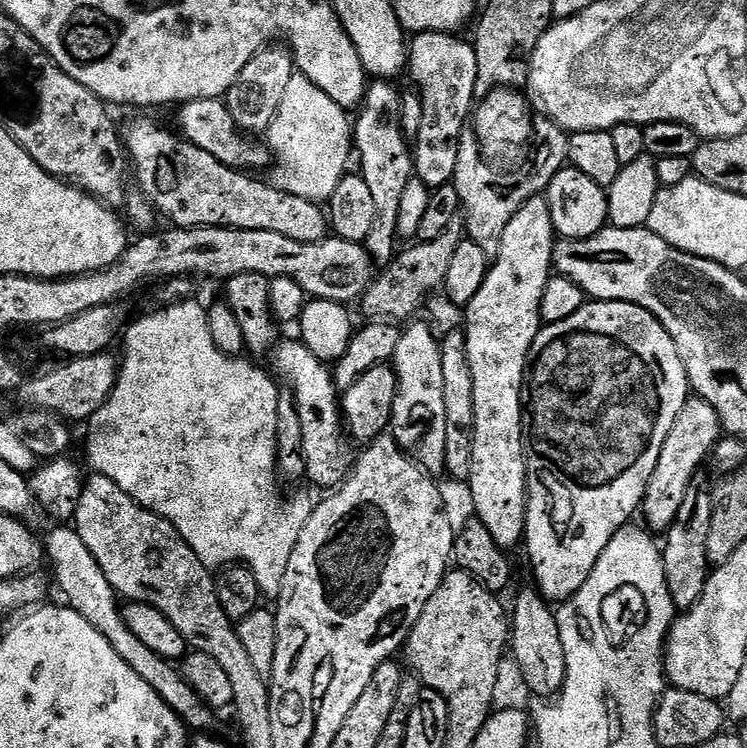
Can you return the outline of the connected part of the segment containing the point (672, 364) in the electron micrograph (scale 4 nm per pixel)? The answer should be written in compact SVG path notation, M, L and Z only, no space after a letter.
M592 300L570 318L562 322L544 324L540 333L534 338L528 355L528 365L524 371L524 389L520 401L524 407L524 458L528 461L528 513L524 523L524 540L528 544L528 560L532 563L532 572L536 575L535 587L541 596L549 602L570 600L590 578L590 570L598 562L602 550L614 538L620 528L629 523L632 515L641 511L646 486L650 482L650 474L654 474L654 466L658 466L658 454L662 454L662 442L666 442L666 434L670 434L670 426L674 426L674 418L678 418L678 410L690 399L688 375L684 369L682 358L678 354L678 346L674 338L662 327L652 315L637 304L625 300Z

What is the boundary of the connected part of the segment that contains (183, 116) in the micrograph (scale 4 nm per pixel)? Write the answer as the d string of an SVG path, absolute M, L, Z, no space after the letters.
M202 98L201 100L188 100L179 105L176 120L180 123L179 135L189 140L198 150L206 150L206 154L214 154L218 162L222 162L227 168L237 170L256 170L252 168L267 169L273 163L274 157L268 150L267 143L249 138L240 131L240 127L234 122L227 103L223 99Z

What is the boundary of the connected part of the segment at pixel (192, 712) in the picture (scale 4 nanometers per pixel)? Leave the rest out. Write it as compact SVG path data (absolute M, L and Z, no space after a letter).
M56 526L48 537L43 537L42 544L46 549L47 563L52 563L56 584L60 587L61 594L68 599L65 600L67 607L82 614L82 618L86 618L86 622L90 622L90 626L94 626L94 630L98 630L98 634L102 634L102 638L106 638L106 642L114 646L114 654L118 654L118 658L122 658L122 662L126 662L126 666L130 666L134 674L142 678L142 682L150 682L150 686L154 686L162 702L166 702L166 706L170 706L170 710L174 710L174 714L178 714L189 729L211 729L208 727L212 724L213 709L209 708L184 680L181 669L173 661L163 660L158 654L154 654L154 650L146 647L139 638L134 638L130 626L126 626L124 621L121 605L119 603L116 605L118 602L116 591L111 588L110 582L106 582L102 566L94 562L94 554L90 554L86 542L82 542L75 527Z

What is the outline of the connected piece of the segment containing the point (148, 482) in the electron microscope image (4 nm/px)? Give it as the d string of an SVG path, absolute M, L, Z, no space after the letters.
M189 298L186 300L178 301L176 303L169 303L167 306L160 306L158 308L160 309L158 309L157 312L152 312L149 314L149 316L144 316L141 318L141 320L134 321L133 324L131 321L131 323L125 327L122 333L122 344L124 340L124 360L122 356L122 359L118 364L116 385L113 386L112 393L108 395L107 405L103 408L99 408L98 411L96 411L94 417L94 425L96 424L97 432L92 433L88 440L88 464L90 467L92 467L91 471L95 473L95 475L110 478L110 482L114 482L118 486L122 486L124 493L126 493L126 495L128 495L128 497L130 497L134 502L145 508L145 510L152 511L154 514L160 515L162 518L164 518L166 522L172 523L174 530L176 530L178 534L180 534L185 540L185 542L189 544L191 550L194 550L194 554L196 554L198 558L201 559L207 568L211 570L220 570L225 566L243 565L252 572L254 576L254 582L258 582L261 593L263 593L265 597L279 597L280 587L282 586L282 578L286 574L286 562L290 562L290 554L294 554L294 546L298 542L298 534L302 534L302 526L306 526L306 522L310 518L310 514L312 513L312 509L314 507L313 501L308 501L304 496L296 496L293 498L293 500L286 501L285 504L280 501L279 490L281 491L281 489L278 487L277 479L275 426L277 425L278 400L281 389L278 387L278 385L276 386L275 382L277 383L277 381L273 379L271 375L268 377L262 369L255 368L255 366L251 364L251 362L253 363L251 359L248 359L248 361L244 360L245 358L228 356L222 350L218 350L218 346L214 346L214 338L210 338L210 326L208 325L208 308L205 307L205 305L200 305L199 302L196 301L196 298Z

